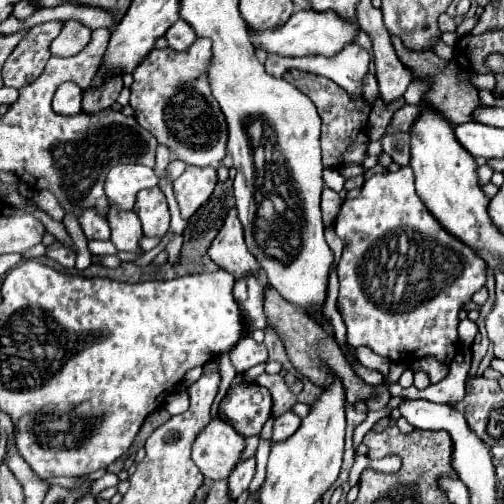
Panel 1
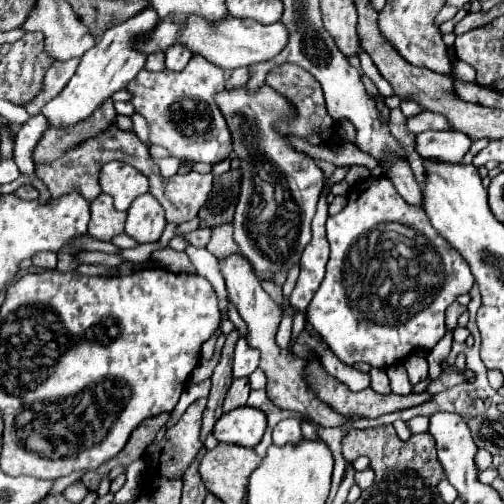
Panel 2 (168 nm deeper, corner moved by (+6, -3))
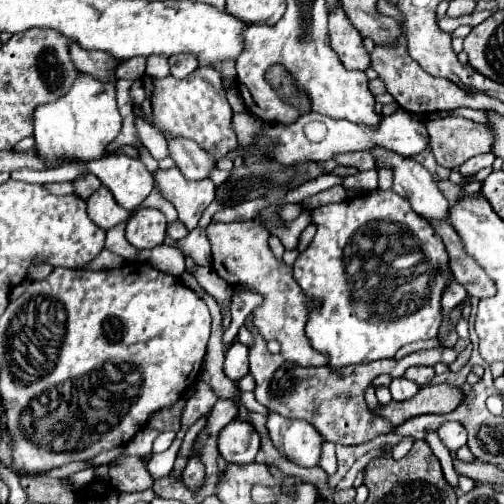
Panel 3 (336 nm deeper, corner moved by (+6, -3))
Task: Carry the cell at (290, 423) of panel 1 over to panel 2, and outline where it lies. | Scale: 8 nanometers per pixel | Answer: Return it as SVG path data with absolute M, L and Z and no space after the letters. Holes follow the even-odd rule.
M283 419L275 425L273 429L273 443L275 445L285 445L285 443L297 443L301 439L301 427L299 427L299 419Z

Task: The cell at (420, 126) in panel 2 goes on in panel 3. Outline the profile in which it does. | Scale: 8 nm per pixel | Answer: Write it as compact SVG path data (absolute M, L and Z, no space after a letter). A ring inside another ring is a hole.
M451 115L445 119L431 119L425 123L429 131L435 159L441 167L455 169L467 159L493 151L493 131L489 125L479 125L469 119Z

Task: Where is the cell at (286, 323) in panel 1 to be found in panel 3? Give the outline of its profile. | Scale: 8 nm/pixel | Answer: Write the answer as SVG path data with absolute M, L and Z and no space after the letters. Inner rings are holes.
M441 383L441 385L425 385L413 399L407 401L391 401L387 407L381 407L377 415L391 421L393 425L401 425L411 417L425 415L425 413L449 413L461 405L463 391L455 385Z

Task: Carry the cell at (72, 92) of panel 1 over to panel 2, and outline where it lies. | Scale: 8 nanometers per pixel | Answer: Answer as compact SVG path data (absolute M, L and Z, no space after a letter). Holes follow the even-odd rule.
M43 115L31 117L25 125L19 127L15 137L15 163L23 175L25 171L33 171L33 147L37 145L37 139L41 139L41 133L47 129L49 125L45 123Z

